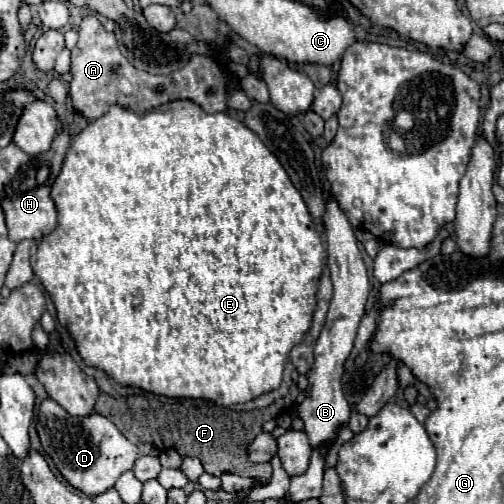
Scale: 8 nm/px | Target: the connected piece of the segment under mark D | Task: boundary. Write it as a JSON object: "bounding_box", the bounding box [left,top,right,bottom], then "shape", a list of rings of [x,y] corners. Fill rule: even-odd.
{"bounding_box":[36,398,140,496],"shape":[[[46,398],[40,406],[36,430],[40,434],[42,448],[52,456],[60,474],[86,496],[98,496],[112,488],[118,476],[132,470],[136,458],[140,456],[138,446],[128,442],[108,418],[100,414],[74,418],[50,398]]]}

